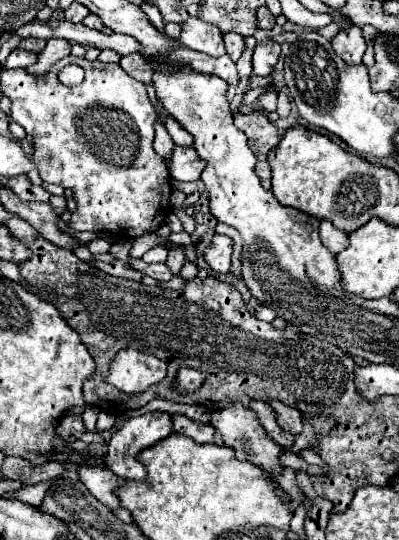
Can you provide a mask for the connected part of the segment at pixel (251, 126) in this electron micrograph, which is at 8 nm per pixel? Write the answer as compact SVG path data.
M234 114L234 124L248 136L248 146L256 154L256 174L262 180L264 188L270 188L270 166L266 156L272 148L280 144L278 128L264 114Z

